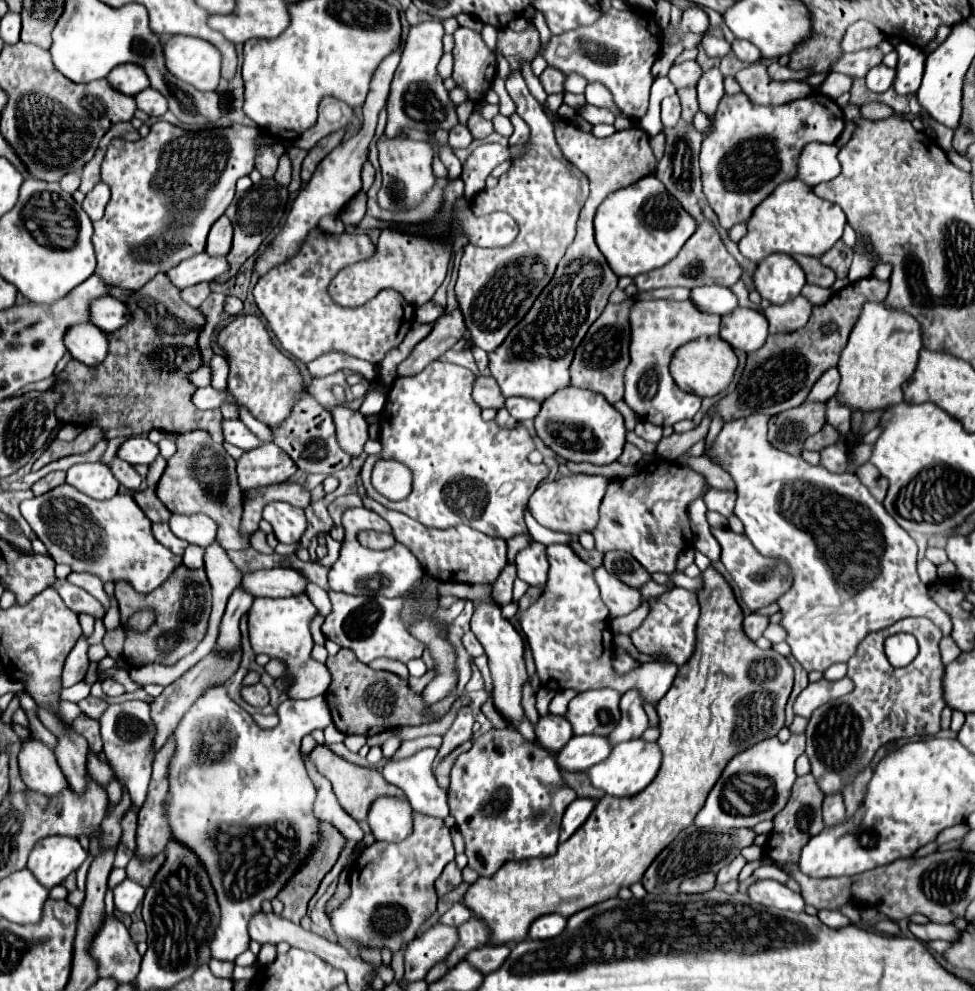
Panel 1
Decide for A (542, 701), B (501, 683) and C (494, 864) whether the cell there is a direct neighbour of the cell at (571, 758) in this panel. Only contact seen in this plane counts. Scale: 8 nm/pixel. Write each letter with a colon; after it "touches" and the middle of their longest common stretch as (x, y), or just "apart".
A: apart
B: apart
C: touches (557, 764)

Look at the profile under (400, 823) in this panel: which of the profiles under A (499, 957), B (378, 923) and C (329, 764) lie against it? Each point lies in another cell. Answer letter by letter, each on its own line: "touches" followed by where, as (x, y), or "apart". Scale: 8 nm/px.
A: apart
B: touches (405, 837)
C: touches (380, 796)

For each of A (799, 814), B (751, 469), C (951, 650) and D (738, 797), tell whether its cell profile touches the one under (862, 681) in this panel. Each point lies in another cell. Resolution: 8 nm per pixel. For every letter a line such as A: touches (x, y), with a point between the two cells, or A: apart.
A: touches (817, 782)
B: touches (896, 622)
C: touches (940, 652)
D: touches (805, 741)

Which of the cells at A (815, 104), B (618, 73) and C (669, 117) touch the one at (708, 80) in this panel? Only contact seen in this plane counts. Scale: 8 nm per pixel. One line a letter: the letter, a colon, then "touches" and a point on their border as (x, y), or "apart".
A: touches (719, 103)
B: apart
C: apart

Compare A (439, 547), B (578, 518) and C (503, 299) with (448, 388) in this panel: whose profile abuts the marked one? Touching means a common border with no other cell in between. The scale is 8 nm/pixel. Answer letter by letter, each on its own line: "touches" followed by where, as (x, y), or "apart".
A: touches (432, 526)
B: touches (534, 490)
C: apart

